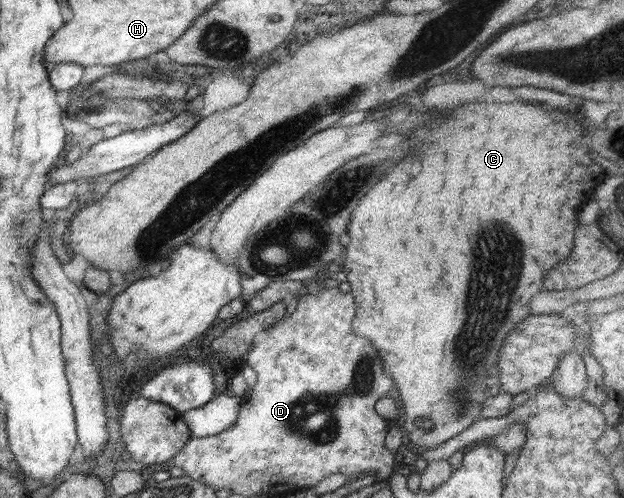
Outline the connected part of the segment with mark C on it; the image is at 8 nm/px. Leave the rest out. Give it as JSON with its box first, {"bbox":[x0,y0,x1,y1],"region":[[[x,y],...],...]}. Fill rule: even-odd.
{"bbox":[340,100,606,451],"region":[[[520,100],[512,105],[502,105],[494,111],[494,107],[486,101],[472,103],[470,107],[460,107],[464,113],[446,113],[444,123],[430,125],[430,127],[418,127],[416,133],[410,135],[412,141],[418,145],[408,151],[406,161],[402,159],[394,169],[390,169],[380,183],[376,183],[358,203],[358,207],[351,211],[348,235],[352,239],[352,247],[346,247],[344,256],[340,260],[341,269],[347,275],[351,292],[356,301],[356,315],[353,319],[352,332],[362,337],[368,337],[374,347],[378,349],[382,358],[382,368],[386,374],[392,376],[395,389],[392,392],[398,399],[402,410],[399,426],[404,430],[406,439],[419,451],[434,449],[448,441],[452,437],[468,429],[472,423],[481,419],[481,404],[490,396],[487,381],[499,373],[498,356],[504,344],[504,338],[512,332],[512,329],[526,320],[532,314],[530,300],[534,294],[544,289],[544,273],[556,268],[560,262],[564,262],[573,252],[575,247],[575,231],[577,228],[577,215],[584,204],[593,199],[595,188],[602,183],[606,175],[601,166],[596,164],[590,154],[590,144],[585,137],[586,128],[579,123],[579,114],[573,114],[569,110],[556,109],[548,113],[542,109],[548,107],[540,102],[528,102]],[[540,141],[538,149],[544,151],[544,159],[550,161],[550,165],[540,167],[522,167],[520,157],[524,151],[536,149],[536,143]]]}

